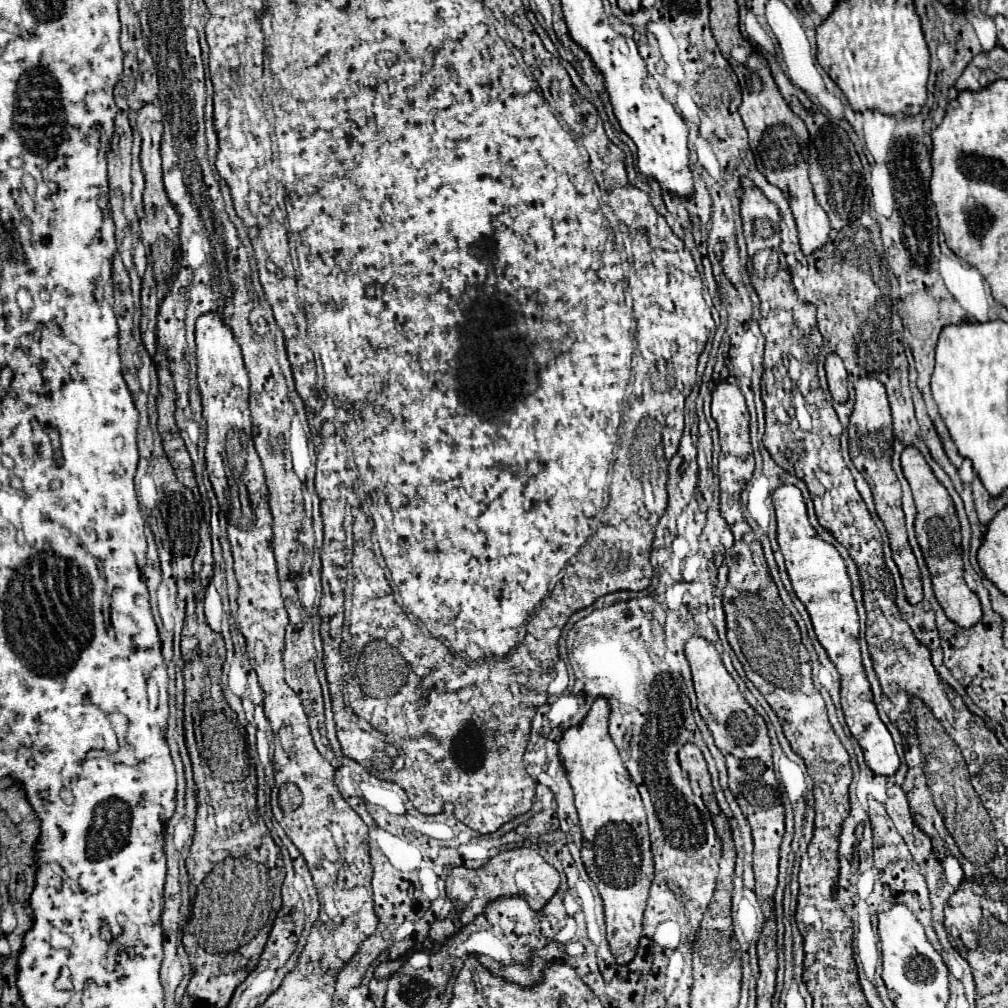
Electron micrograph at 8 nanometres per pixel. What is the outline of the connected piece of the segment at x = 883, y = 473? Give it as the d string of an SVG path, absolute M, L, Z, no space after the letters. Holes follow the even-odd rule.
M858 378L854 384L854 390L856 390L856 402L854 402L854 410L852 410L850 426L848 426L850 458L872 490L878 518L886 526L890 548L892 548L892 558L894 558L894 562L900 570L900 576L902 576L906 600L910 604L920 604L922 602L920 570L918 570L916 558L912 554L912 548L908 544L908 536L906 536L906 528L904 528L904 512L900 508L902 490L900 490L896 474L892 472L892 466L890 466L894 434L892 434L892 416L890 416L890 404L886 398L886 388L876 378ZM878 436L880 436L880 444L878 444Z

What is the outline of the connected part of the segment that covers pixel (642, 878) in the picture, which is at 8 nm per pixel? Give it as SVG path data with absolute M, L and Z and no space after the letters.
M598 698L588 716L578 726L568 728L558 744L560 760L574 790L576 810L580 816L584 836L582 862L604 902L610 950L618 964L628 964L638 950L642 914L654 878L654 862L646 812L638 788L632 784L630 774L620 760L618 748L608 734L608 702Z

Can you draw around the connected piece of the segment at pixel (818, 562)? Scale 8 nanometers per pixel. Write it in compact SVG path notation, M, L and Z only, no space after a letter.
M784 484L776 488L772 494L772 502L776 508L776 522L778 522L778 546L786 560L786 570L792 588L800 598L800 602L804 602L812 618L816 638L824 646L828 658L832 660L832 664L840 674L840 684L842 684L840 704L844 710L846 724L852 736L858 740L868 768L874 774L892 776L896 774L900 760L894 750L892 736L876 712L876 706L872 702L872 690L862 668L860 646L858 646L858 614L856 614L856 604L852 598L850 578L844 560L840 558L838 550L832 544L820 540L816 530L810 526L802 494L796 486Z

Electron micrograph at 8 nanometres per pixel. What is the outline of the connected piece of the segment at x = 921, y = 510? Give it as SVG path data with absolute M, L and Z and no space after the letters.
M906 446L900 456L900 464L902 464L902 472L912 488L912 494L914 494L914 502L916 502L916 510L918 510L916 522L914 522L916 540L924 554L926 566L930 570L936 600L942 606L944 614L954 624L958 624L962 628L970 628L982 618L982 608L980 608L976 594L964 582L964 566L962 566L962 558L960 558L960 552L962 552L960 550L960 524L958 524L958 516L956 516L954 504L952 504L952 498L946 492L946 488L936 480L936 476L932 474L930 466L926 464L926 460L918 448Z

